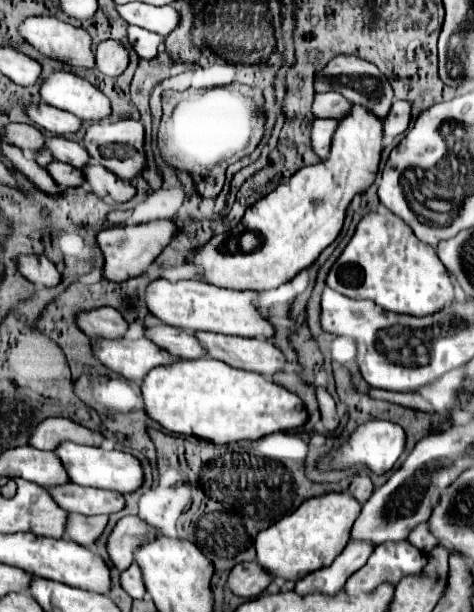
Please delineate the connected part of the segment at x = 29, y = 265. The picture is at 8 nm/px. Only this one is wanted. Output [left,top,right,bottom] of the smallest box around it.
[18,256,60,288]

